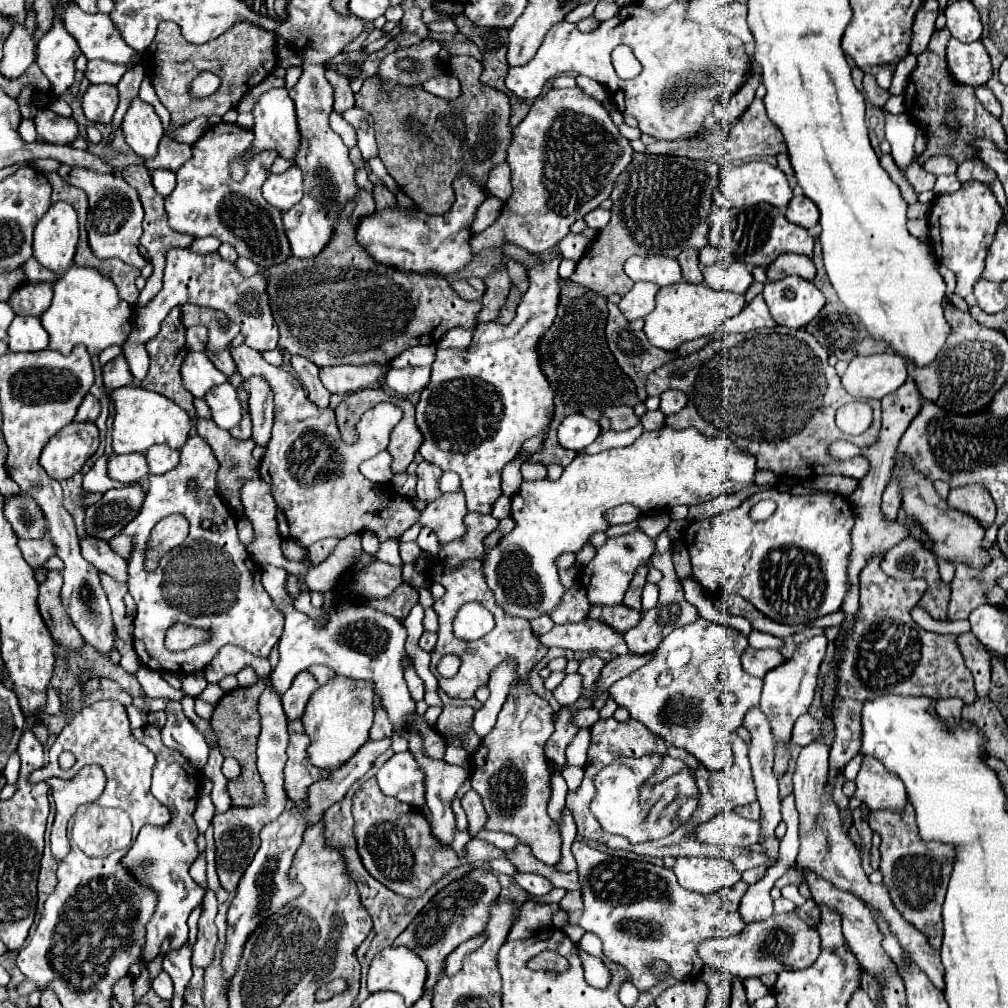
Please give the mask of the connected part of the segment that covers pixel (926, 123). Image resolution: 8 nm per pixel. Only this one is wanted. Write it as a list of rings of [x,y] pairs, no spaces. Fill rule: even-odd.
[[[939,29],[931,35],[931,41],[927,49],[917,57],[917,67],[909,77],[907,89],[905,89],[905,111],[909,113],[915,123],[923,129],[927,137],[925,151],[919,155],[919,165],[923,165],[933,155],[951,155],[957,163],[963,163],[967,159],[977,159],[975,147],[971,147],[971,141],[975,137],[987,137],[997,149],[1007,153],[1007,135],[1003,133],[1003,125],[999,125],[999,119],[993,117],[979,105],[979,99],[973,93],[973,87],[965,87],[961,83],[955,83],[947,69],[947,41],[951,39],[951,33],[947,29]],[[949,105],[953,105],[953,115],[959,121],[959,129],[950,133],[950,129],[944,125],[944,115],[949,111]]]

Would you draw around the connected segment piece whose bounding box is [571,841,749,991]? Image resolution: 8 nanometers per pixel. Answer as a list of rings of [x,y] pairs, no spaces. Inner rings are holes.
[[[575,841],[573,857],[577,861],[579,883],[583,893],[583,917],[579,925],[597,935],[603,943],[603,953],[617,965],[627,969],[629,981],[647,991],[661,983],[661,979],[687,979],[697,963],[697,943],[709,937],[729,937],[743,931],[739,917],[739,901],[749,885],[741,879],[733,887],[719,889],[719,893],[691,893],[683,889],[673,871],[643,861],[629,861],[597,851],[581,841]],[[653,959],[669,963],[669,973],[655,977],[649,971]]]

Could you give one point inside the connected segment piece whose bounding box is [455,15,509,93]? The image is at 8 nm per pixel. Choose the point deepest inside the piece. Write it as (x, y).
(494, 41)

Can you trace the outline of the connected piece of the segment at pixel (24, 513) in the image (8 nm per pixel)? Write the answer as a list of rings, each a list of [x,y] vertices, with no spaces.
[[[29,495],[9,499],[5,505],[5,519],[19,539],[41,539],[47,533],[45,515]]]

